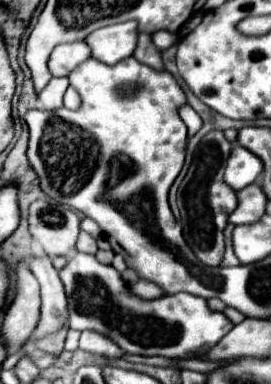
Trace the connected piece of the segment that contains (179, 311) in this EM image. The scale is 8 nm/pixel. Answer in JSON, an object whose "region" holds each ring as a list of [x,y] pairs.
{"region":[[[76,253],[68,265],[60,271],[60,279],[66,287],[68,295],[68,329],[74,331],[96,331],[100,335],[106,335],[112,339],[118,347],[122,347],[126,353],[134,355],[160,355],[160,357],[200,357],[200,353],[206,353],[212,345],[216,345],[226,333],[234,327],[224,313],[214,313],[208,309],[206,299],[194,297],[194,295],[164,295],[158,299],[140,299],[136,297],[128,283],[122,279],[122,275],[112,267],[100,263],[94,255]]]}

